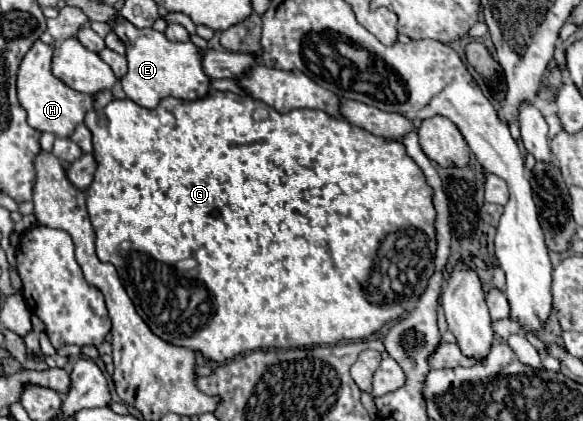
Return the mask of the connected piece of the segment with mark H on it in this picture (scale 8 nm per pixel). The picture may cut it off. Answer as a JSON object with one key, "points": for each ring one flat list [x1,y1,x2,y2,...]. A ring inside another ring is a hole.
{"points":[[37,40,19,66,17,94,19,94,19,104,27,112,29,126,33,126,39,132,51,132,59,138,67,138,83,122,85,114,93,108,93,98,89,94,81,94,65,86,59,78,55,78,51,72,51,58,53,58,53,46]]}

